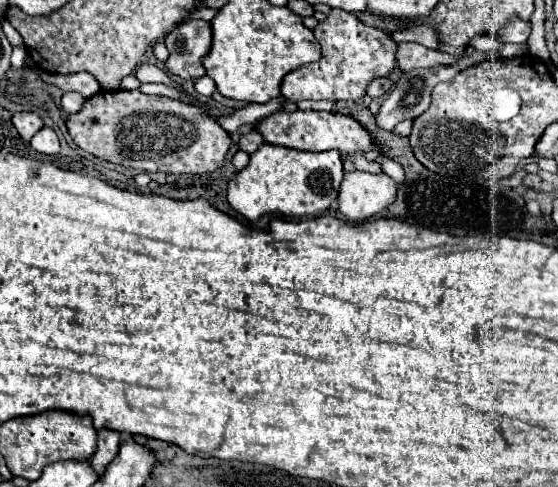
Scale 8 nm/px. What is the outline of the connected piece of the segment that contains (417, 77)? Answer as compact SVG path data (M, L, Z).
M439 65L433 69L415 69L401 75L395 89L385 97L377 113L377 125L393 129L403 119L415 119L427 111L431 103L431 91L437 83L449 81L459 71L453 65Z

